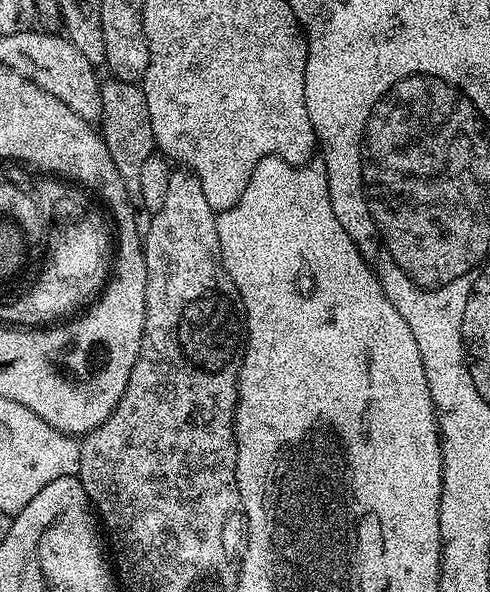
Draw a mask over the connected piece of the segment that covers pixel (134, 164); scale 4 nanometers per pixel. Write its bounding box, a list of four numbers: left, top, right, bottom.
[98,78,157,238]

